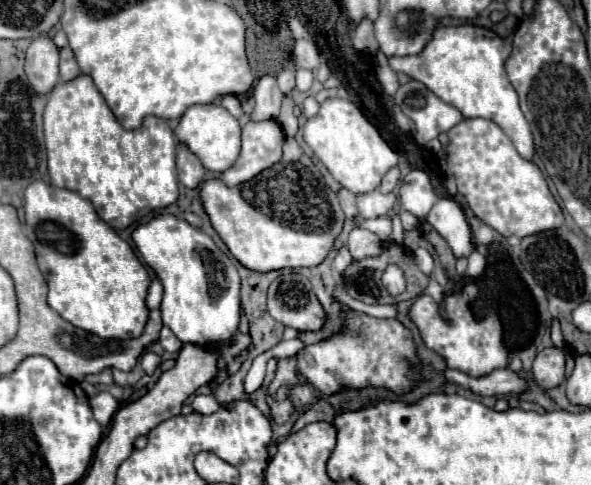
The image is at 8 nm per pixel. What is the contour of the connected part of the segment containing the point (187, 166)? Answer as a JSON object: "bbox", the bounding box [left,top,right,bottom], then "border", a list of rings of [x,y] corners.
{"bbox":[176,143,204,189],"border":[[[178,143],[178,157],[176,157],[176,167],[178,167],[178,179],[184,187],[194,189],[202,183],[204,179],[204,167],[198,161],[194,153],[190,153],[182,143]]]}

